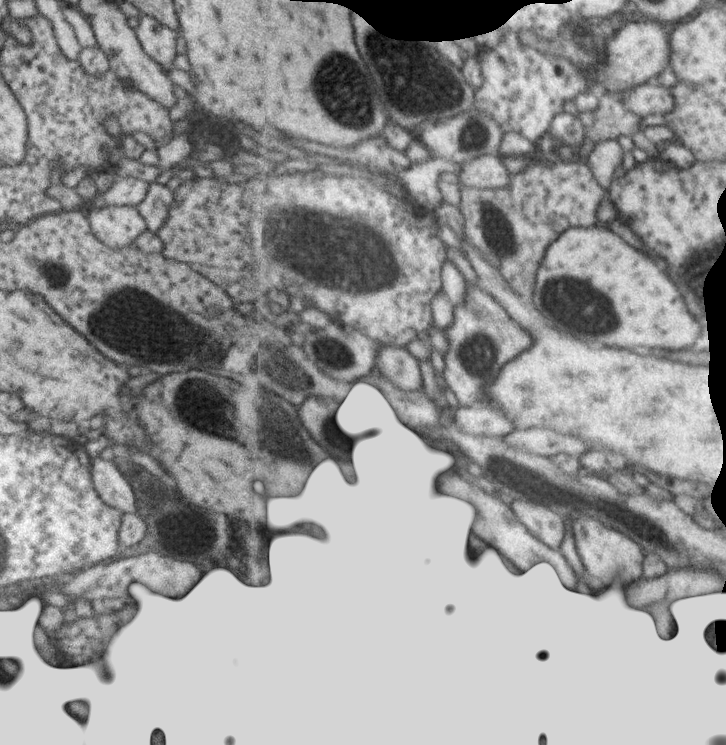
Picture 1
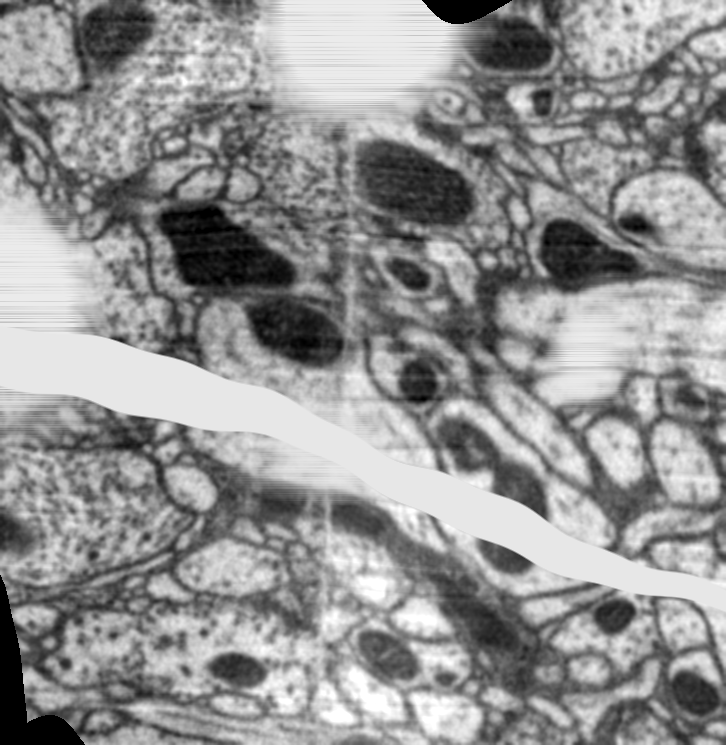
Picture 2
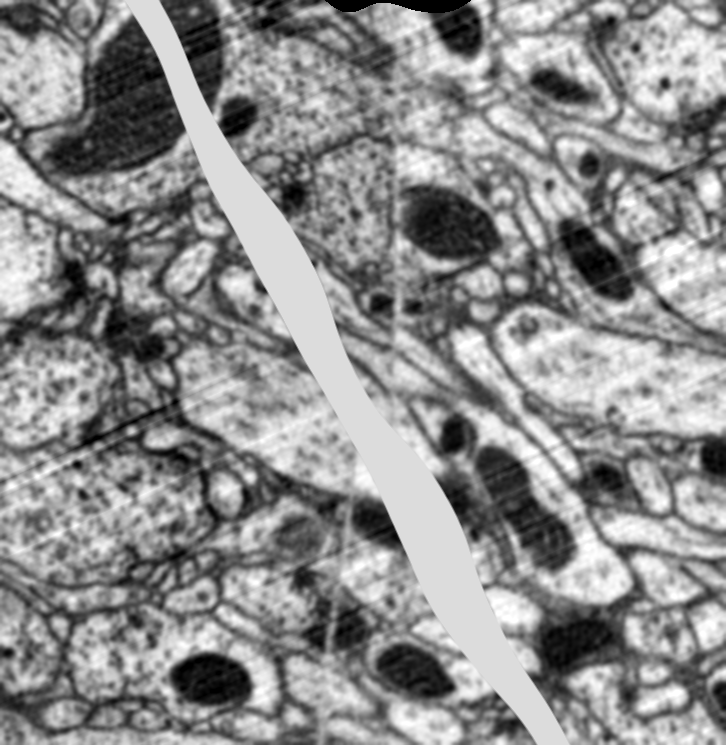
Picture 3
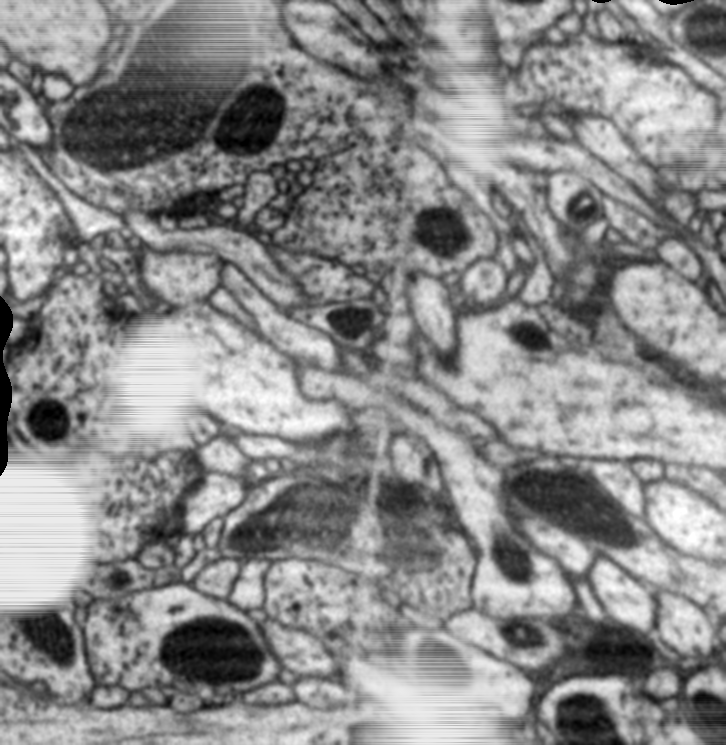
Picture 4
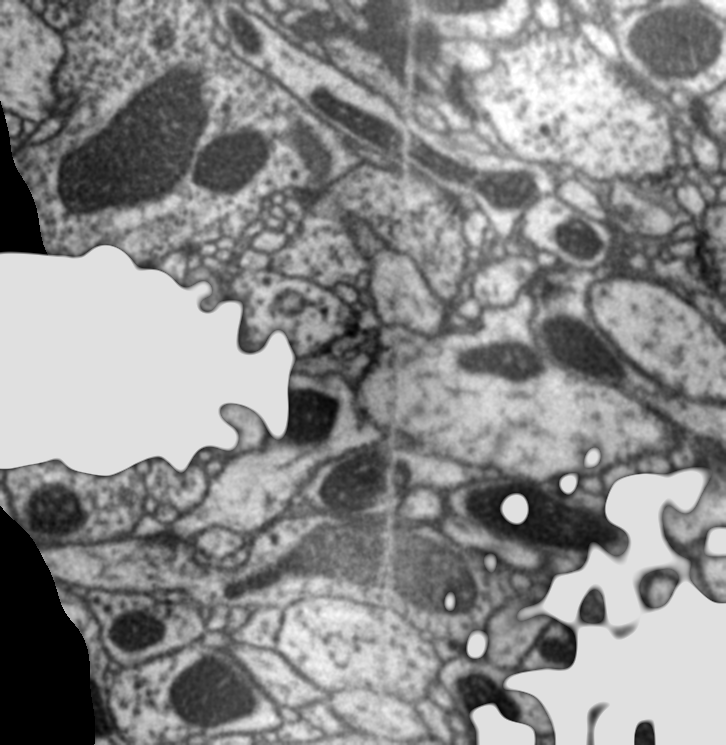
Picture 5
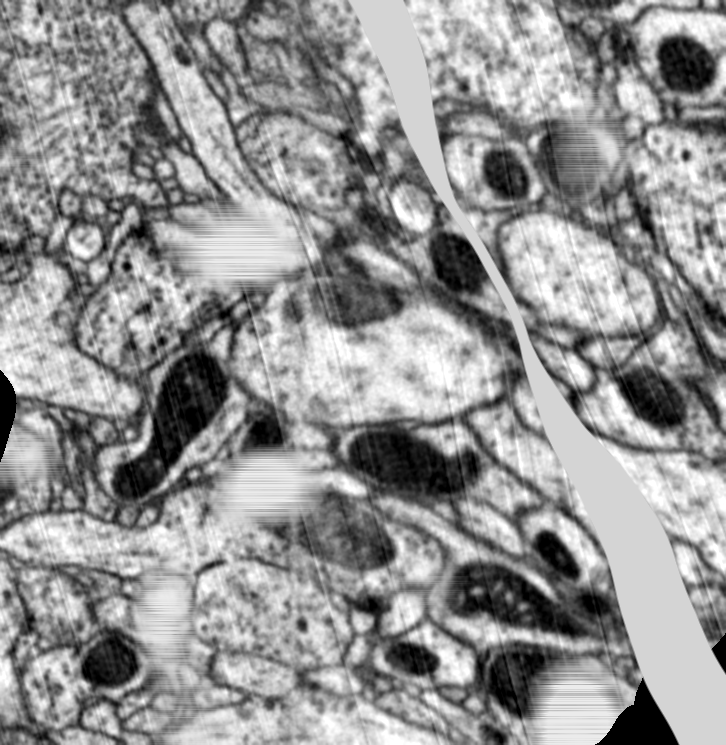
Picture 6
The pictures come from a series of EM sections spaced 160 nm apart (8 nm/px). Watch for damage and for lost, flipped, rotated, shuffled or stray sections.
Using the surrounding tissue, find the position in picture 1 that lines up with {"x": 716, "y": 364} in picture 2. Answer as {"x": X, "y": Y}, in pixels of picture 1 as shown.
{"x": 624, "y": 436}

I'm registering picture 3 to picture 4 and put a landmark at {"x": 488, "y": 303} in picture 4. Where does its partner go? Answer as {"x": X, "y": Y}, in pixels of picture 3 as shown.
{"x": 486, "y": 284}

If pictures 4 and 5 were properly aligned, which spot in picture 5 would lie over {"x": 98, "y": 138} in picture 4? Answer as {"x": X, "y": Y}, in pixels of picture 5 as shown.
{"x": 92, "y": 191}

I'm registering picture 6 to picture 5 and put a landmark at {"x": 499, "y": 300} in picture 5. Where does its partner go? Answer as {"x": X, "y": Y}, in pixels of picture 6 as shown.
{"x": 418, "y": 245}

